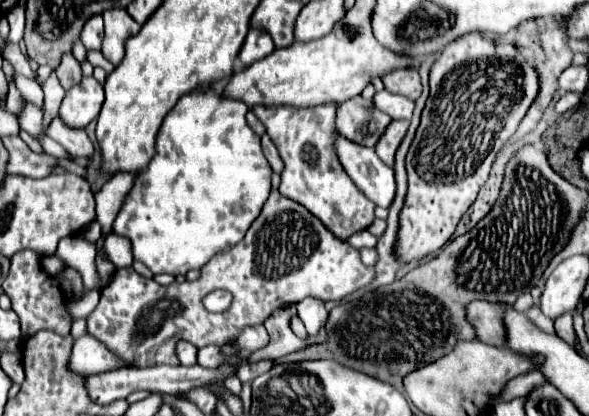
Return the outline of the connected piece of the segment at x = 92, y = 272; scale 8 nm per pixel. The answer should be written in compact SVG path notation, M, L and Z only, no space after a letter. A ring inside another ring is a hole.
M65 237L59 241L55 255L65 259L69 267L73 267L79 275L83 275L81 279L85 283L85 291L99 289L97 287L97 265L93 263L93 259L97 257L95 243L81 239L81 237Z

